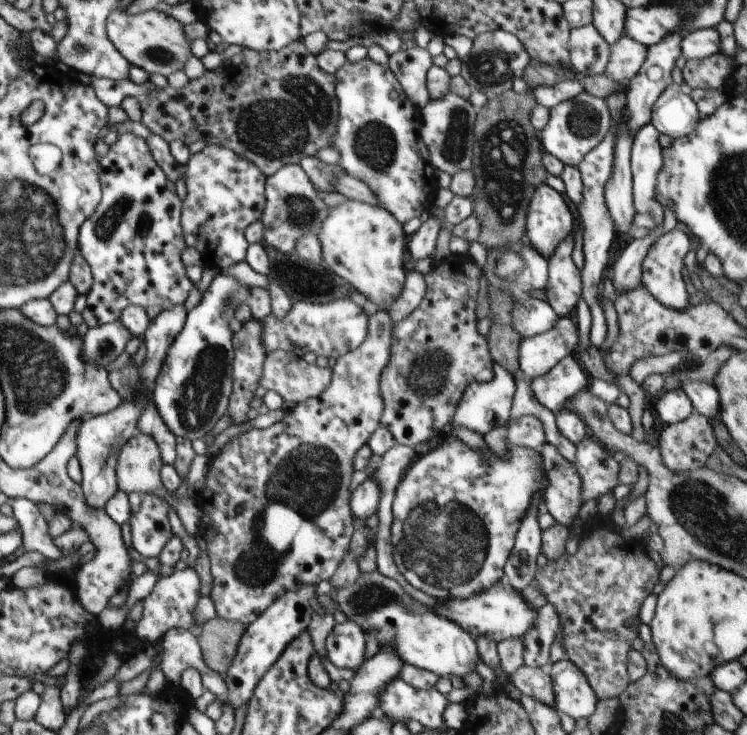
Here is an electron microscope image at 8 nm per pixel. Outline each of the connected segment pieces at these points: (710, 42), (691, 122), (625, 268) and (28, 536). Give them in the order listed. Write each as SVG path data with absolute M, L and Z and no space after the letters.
M716 27L698 29L691 33L684 32L681 40L681 51L690 59L705 59L713 54L722 52L720 49L720 35Z
M669 84L652 107L651 123L672 139L688 136L699 121L696 104L683 87Z
M662 226L649 231L645 238L634 239L630 242L619 258L614 262L612 269L612 284L615 293L621 295L633 291L641 286L642 261L648 254L648 249L661 235Z
M11 499L13 517L23 534L23 544L27 550L41 552L50 560L64 557L63 552L52 542L49 524L38 511L38 505L28 499Z

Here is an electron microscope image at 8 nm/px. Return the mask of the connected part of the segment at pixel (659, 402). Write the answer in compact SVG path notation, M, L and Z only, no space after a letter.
M682 388L664 392L651 406L668 425L688 418L694 410L692 401Z

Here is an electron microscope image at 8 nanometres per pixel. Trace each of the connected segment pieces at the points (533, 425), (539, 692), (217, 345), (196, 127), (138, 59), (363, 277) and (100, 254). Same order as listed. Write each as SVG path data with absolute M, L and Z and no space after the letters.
M524 415L522 418L509 420L506 425L508 425L507 446L520 445L540 453L547 443L548 436L542 421L535 416Z
M523 664L518 671L510 675L510 681L522 695L528 695L546 706L555 708L553 684L547 669L530 668Z
M221 273L215 276L199 304L187 312L183 329L168 348L151 396L166 426L176 437L204 440L227 412L235 357L230 320L235 318L236 308L247 302L250 293L251 287L232 276Z
M298 38L277 51L255 51L244 47L240 54L243 61L238 66L225 66L220 76L215 71L206 70L200 78L189 80L181 89L168 85L150 92L141 102L141 123L169 143L181 140L190 145L202 138L208 145L229 148L253 162L267 176L283 166L298 165L305 156L314 156L321 148L330 146L339 119L335 93L337 80L318 66L317 58L308 52L303 41Z
M160 7L136 15L116 8L108 15L106 30L108 38L120 54L125 56L131 65L139 66L149 74L156 72L167 78L170 74L183 70L188 57L192 55L191 40L184 33L184 25Z
M348 201L336 208L329 208L328 216L317 232L324 263L332 272L352 284L362 296L387 309L402 294L406 267L404 263L403 224L388 210L360 201Z
M132 133L120 134L99 163L102 196L92 216L80 227L78 237L78 250L91 266L93 274L86 307L81 312L89 328L118 321L121 312L130 305L145 309L150 306L167 309L172 308L172 305L182 304L186 302L194 285L186 274L181 257L187 246L181 225L183 202L176 194L175 184L168 180L164 171L155 163L145 139Z

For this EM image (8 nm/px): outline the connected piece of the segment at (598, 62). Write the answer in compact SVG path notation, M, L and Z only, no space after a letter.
M593 23L571 29L568 46L569 64L580 75L605 74L611 48Z

